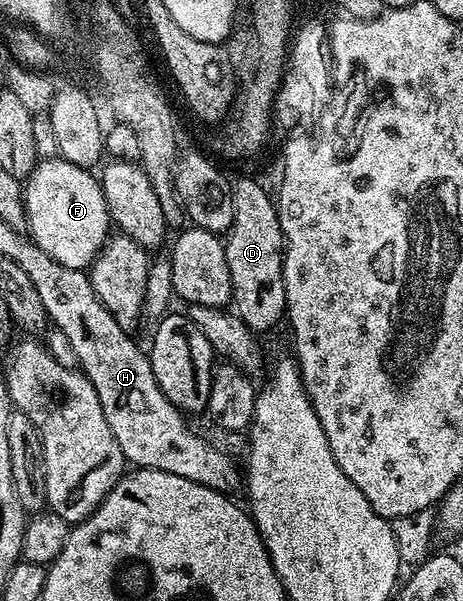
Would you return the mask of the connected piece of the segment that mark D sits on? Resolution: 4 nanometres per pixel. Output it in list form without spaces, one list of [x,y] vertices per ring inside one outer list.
[[[241,177],[232,182],[233,206],[235,215],[229,228],[224,234],[225,254],[227,255],[227,271],[231,271],[231,287],[233,288],[232,308],[238,317],[247,323],[247,327],[254,331],[269,329],[272,325],[282,324],[286,316],[285,284],[283,283],[283,263],[285,262],[285,240],[283,231],[279,227],[277,206],[271,193],[268,193],[253,177]]]

